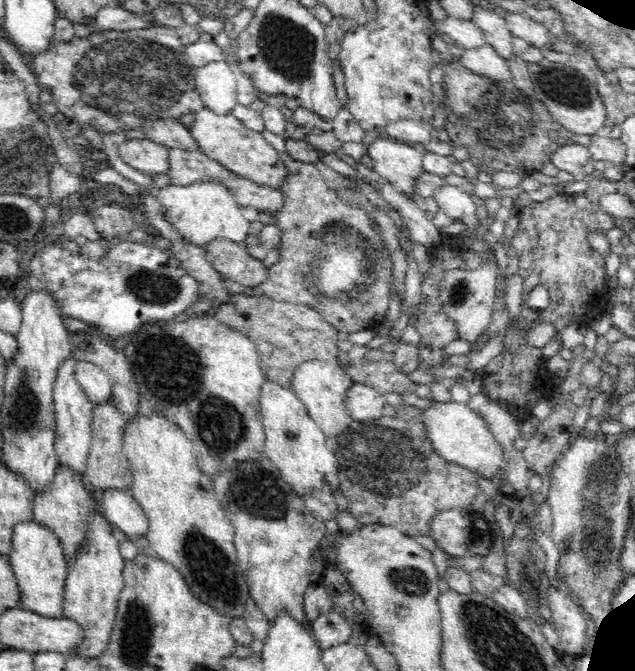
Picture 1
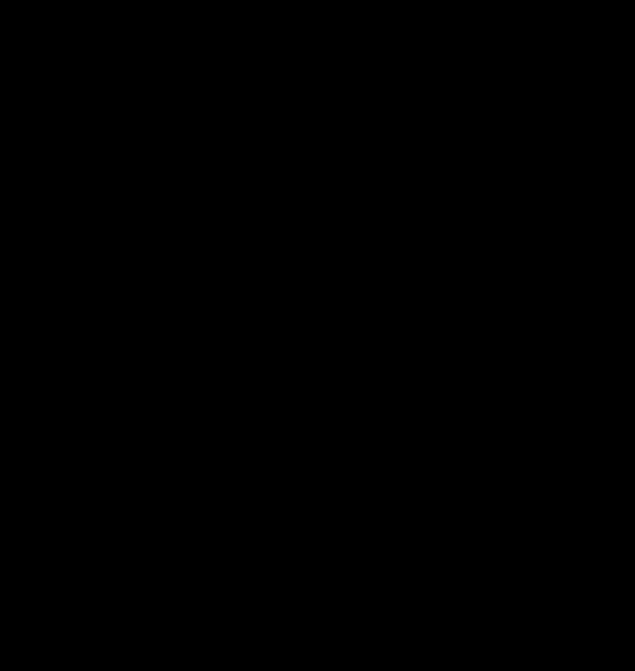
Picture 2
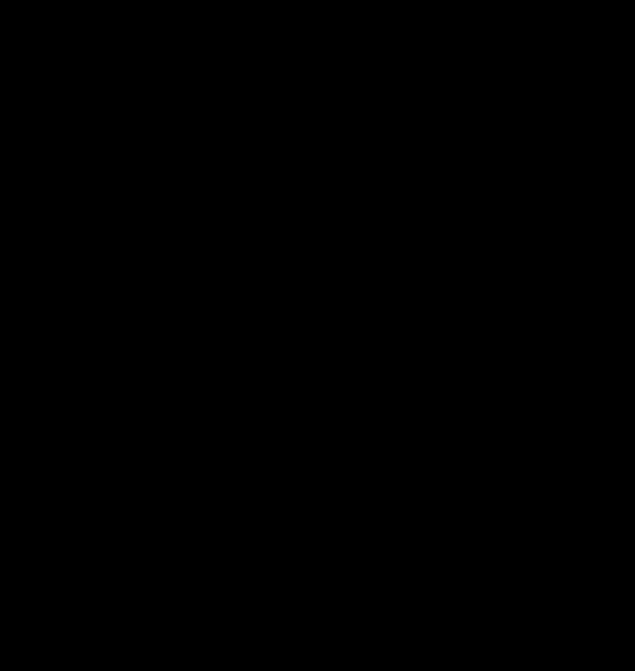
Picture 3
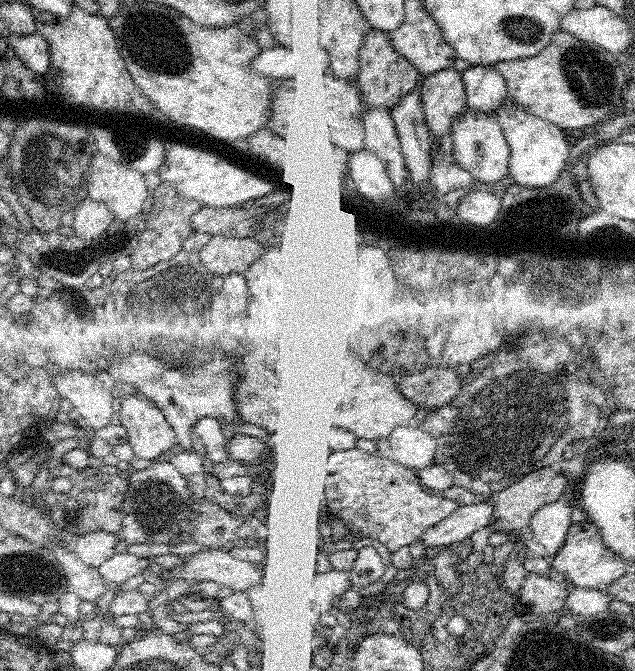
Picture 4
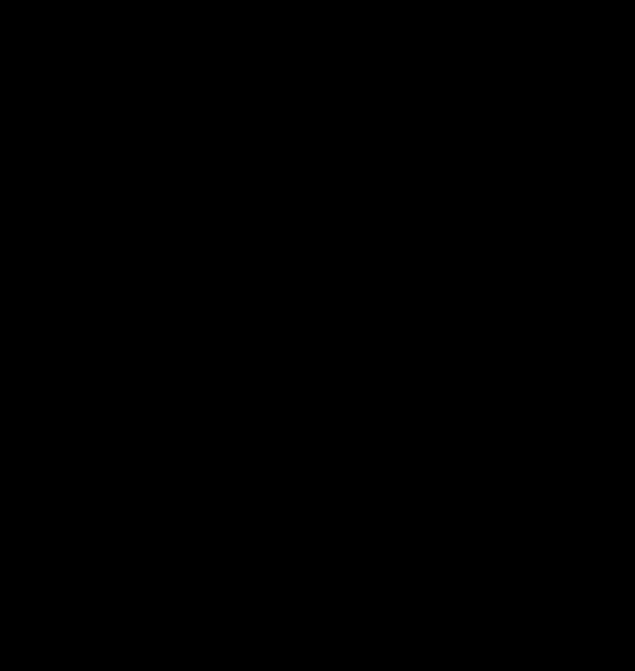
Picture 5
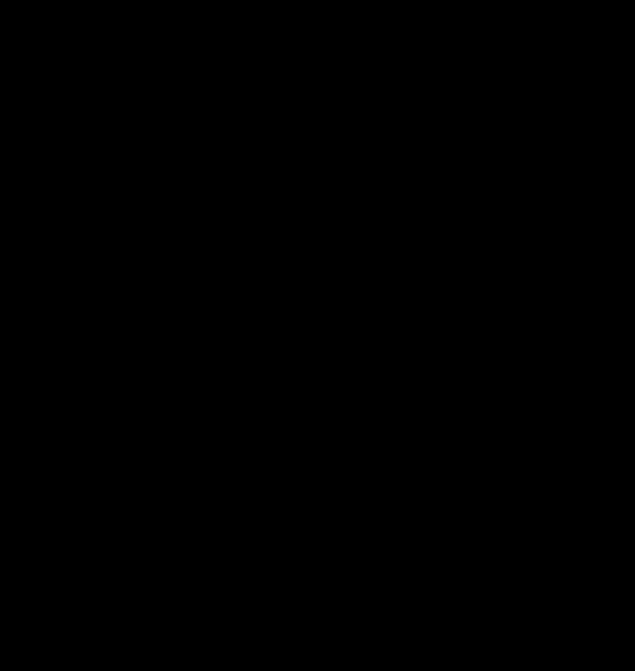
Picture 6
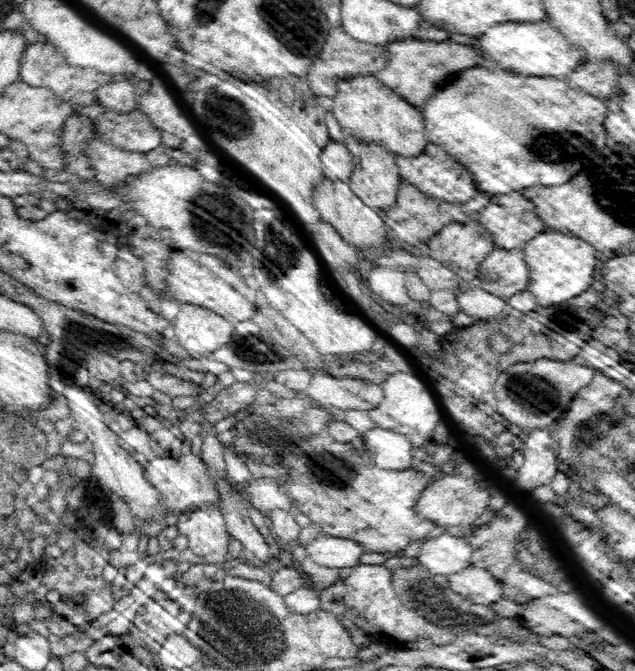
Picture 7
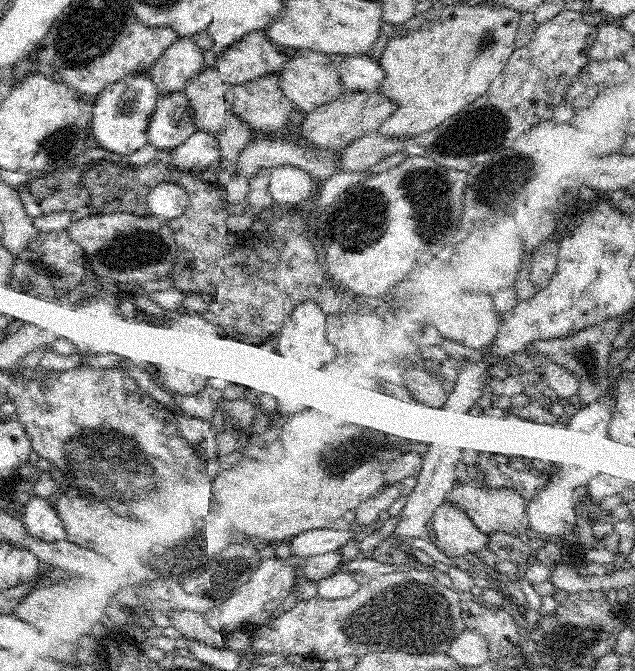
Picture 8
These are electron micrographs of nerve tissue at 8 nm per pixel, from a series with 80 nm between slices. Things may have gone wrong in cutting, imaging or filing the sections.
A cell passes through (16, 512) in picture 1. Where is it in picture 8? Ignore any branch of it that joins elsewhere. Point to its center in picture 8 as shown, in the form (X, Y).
(253, 57)

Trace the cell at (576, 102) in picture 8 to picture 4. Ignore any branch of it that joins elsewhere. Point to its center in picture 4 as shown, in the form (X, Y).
(33, 51)

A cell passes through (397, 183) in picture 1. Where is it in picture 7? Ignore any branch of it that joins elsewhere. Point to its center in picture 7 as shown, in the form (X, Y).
(206, 531)

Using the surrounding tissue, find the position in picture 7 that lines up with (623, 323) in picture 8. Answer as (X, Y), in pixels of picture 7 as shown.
(37, 307)

